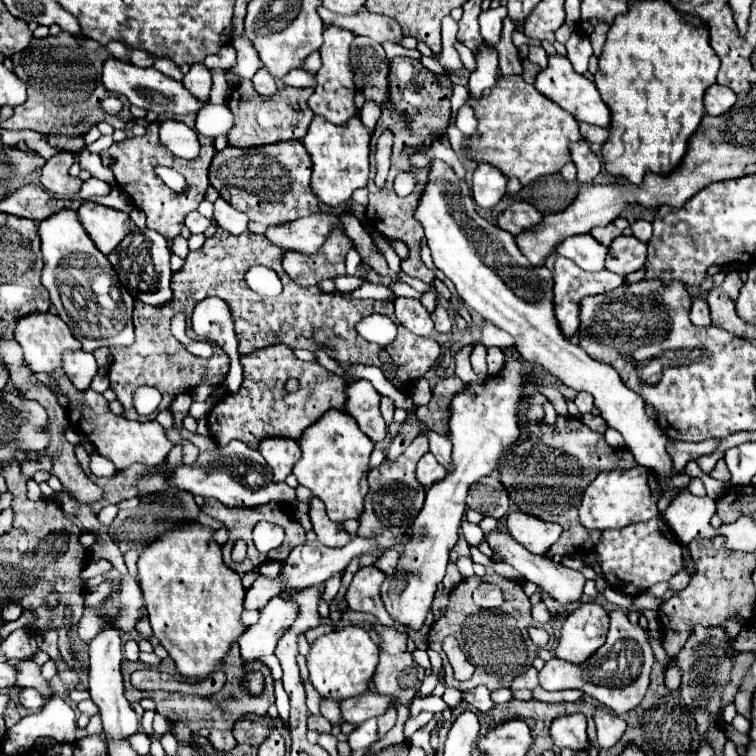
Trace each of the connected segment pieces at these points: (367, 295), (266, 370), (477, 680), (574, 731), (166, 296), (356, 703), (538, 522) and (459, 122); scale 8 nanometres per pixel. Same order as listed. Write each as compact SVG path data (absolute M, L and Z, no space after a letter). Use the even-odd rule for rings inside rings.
M364 283L362 287L351 292L338 292L338 295L345 299L374 299L380 301L394 301L396 296L392 293L389 286Z
M286 345L258 349L252 355L240 357L240 363L244 367L240 391L236 395L226 395L208 415L210 433L220 447L234 439L246 443L250 449L256 449L266 437L300 439L304 429L312 425L316 417L322 417L328 409L344 409L346 383L320 365L300 361ZM286 379L298 381L300 387L296 393L286 391Z
M494 575L494 579L498 581L498 585L502 587L504 597L506 597L502 609L496 609L496 611L478 609L470 599L470 595L472 595L470 591L474 589L474 583L478 583L478 581L466 579L450 593L450 605L448 605L444 617L434 621L430 627L430 633L428 633L428 647L430 649L442 651L442 647L440 647L442 639L452 635L458 639L468 661L476 667L474 675L468 681L456 681L452 675L452 667L444 655L446 687L454 687L458 691L468 691L468 689L474 689L478 685L486 685L490 691L500 689L500 687L510 687L512 679L516 675L528 671L532 667L532 661L536 659L538 647L532 643L532 639L528 635L528 627L536 625L532 615L530 615L532 603L530 603L528 595L522 591L522 585L516 581L510 581L510 579L500 577L500 575Z
M574 713L574 715L564 715L558 717L552 727L550 727L552 741L558 749L572 749L572 751L582 751L588 747L588 735L586 735L586 715L584 713Z
M134 229L120 241L118 249L108 253L108 261L112 269L118 273L118 279L122 281L122 285L126 285L128 293L134 299L146 305L164 305L172 299L170 255L172 253L168 249L168 241L160 233L154 233L152 229L144 229L144 231Z
M378 691L360 693L358 697L350 697L350 699L340 703L344 719L354 723L354 725L362 725L370 717L380 717L390 707L394 707L394 699L392 697L380 697Z
M514 511L506 519L510 535L524 545L530 553L536 555L546 555L546 551L558 541L562 527L558 523L548 523L542 519L536 519L532 515Z
M470 105L460 107L458 119L456 119L456 127L458 127L462 133L474 133L474 131L476 131L476 117L474 117L474 111L472 111Z

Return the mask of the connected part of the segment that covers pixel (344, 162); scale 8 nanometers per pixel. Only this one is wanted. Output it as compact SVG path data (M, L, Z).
M314 117L302 143L312 159L312 189L326 205L334 209L344 207L356 189L366 187L370 131L362 125L360 117L346 121L346 125L330 125L324 117Z

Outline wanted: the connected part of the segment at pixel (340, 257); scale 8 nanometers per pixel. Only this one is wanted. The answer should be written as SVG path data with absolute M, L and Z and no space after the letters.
M346 235L346 243L342 241L340 245L332 245L332 249L330 249L330 243L322 245L322 249L314 253L314 257L306 257L304 253L284 251L282 265L292 281L296 281L302 287L312 287L312 285L318 285L322 279L344 275L346 273L346 267L344 267L346 253L352 247L354 243Z

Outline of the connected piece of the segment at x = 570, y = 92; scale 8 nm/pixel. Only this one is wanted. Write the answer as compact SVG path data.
M562 55L548 57L548 67L538 73L534 87L536 87L542 95L546 95L546 97L552 99L554 103L558 103L564 111L572 113L572 115L576 117L576 121L580 121L580 123L590 123L590 125L598 125L598 127L606 127L606 129L610 127L610 121L612 121L612 119L610 119L610 109L608 109L608 105L602 101L596 85L594 85L590 79L586 79L584 75L576 73L576 71L572 69L572 63L570 63L566 57L562 57Z

